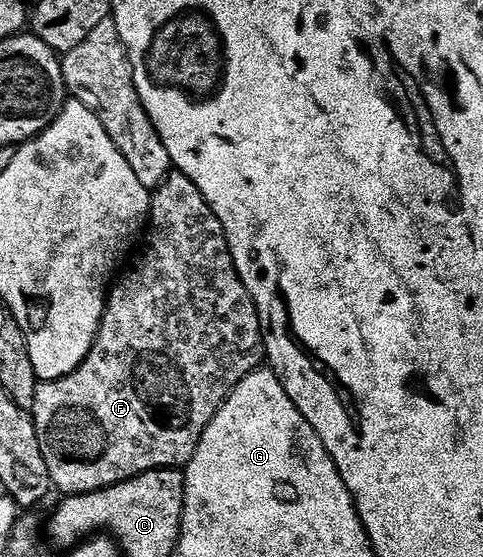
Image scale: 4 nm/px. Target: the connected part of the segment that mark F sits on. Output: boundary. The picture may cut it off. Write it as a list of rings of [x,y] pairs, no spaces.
[[[172,172],[161,182],[158,189],[151,193],[148,233],[145,238],[146,247],[143,248],[142,255],[135,260],[134,267],[122,279],[119,277],[108,291],[102,327],[98,329],[98,338],[88,352],[86,360],[68,376],[51,382],[39,382],[36,388],[32,417],[36,436],[40,440],[40,452],[44,452],[44,464],[48,464],[51,483],[57,489],[59,486],[63,490],[61,493],[66,496],[90,494],[94,490],[114,486],[149,470],[185,467],[186,463],[192,460],[208,424],[216,416],[231,390],[244,381],[252,371],[259,369],[264,362],[264,335],[256,304],[236,272],[236,264],[232,260],[232,252],[228,248],[228,240],[220,220],[216,220],[200,188],[196,188],[196,184],[188,180],[188,176]]]

